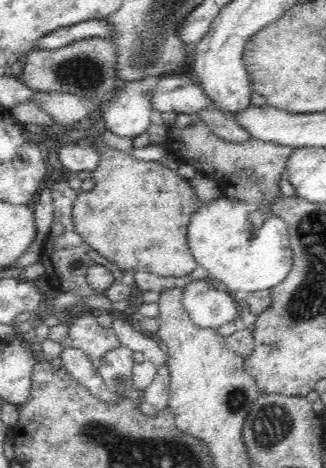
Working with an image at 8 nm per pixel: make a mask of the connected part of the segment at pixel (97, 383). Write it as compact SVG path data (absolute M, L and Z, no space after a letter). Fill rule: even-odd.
M63 345L63 351L61 351L61 365L63 369L69 373L77 382L87 387L88 391L97 398L114 404L119 400L122 400L122 395L113 393L104 384L104 380L100 376L99 369L93 366L91 358L87 356L87 353L77 348L72 348L67 345Z

